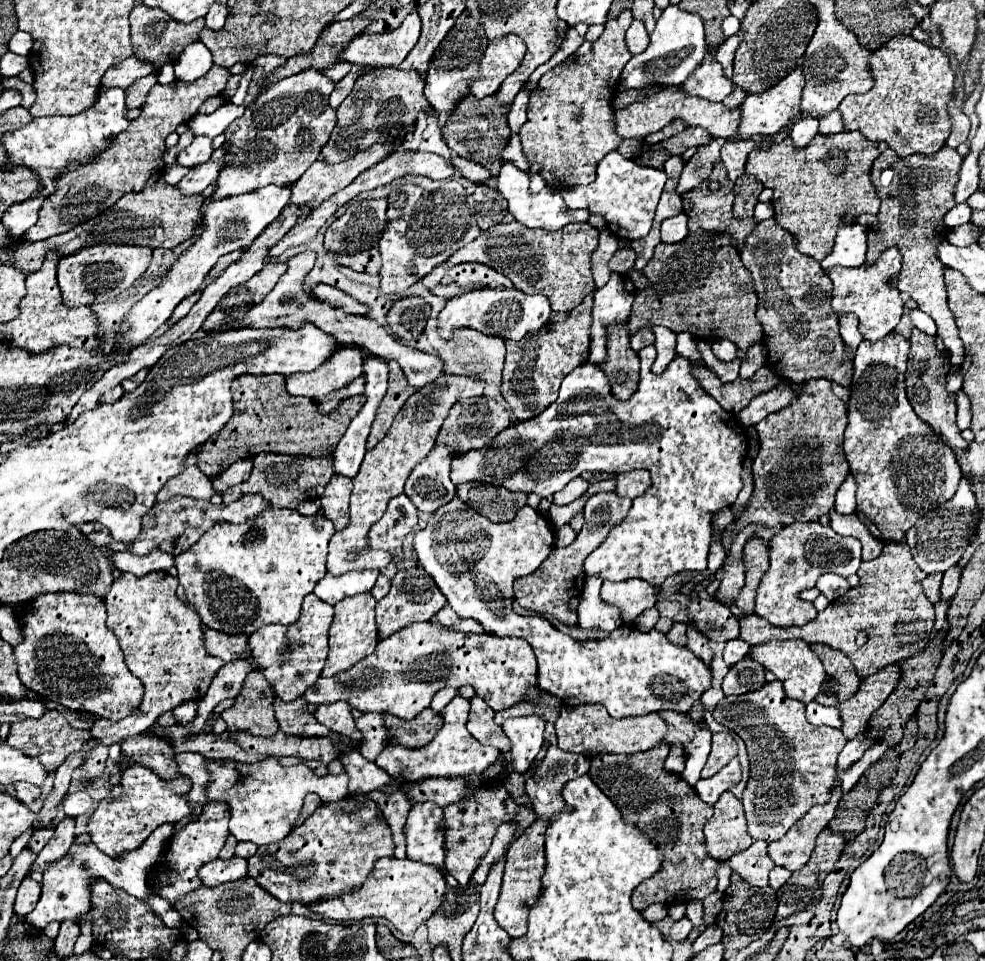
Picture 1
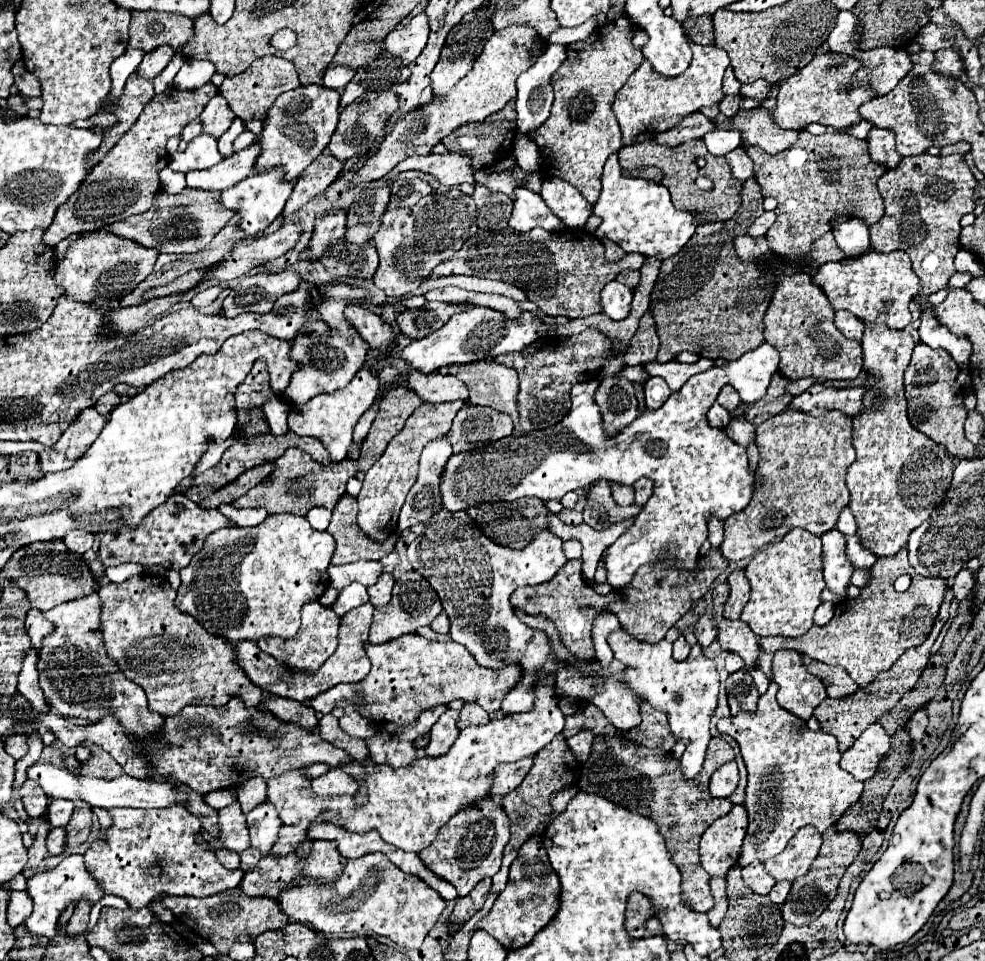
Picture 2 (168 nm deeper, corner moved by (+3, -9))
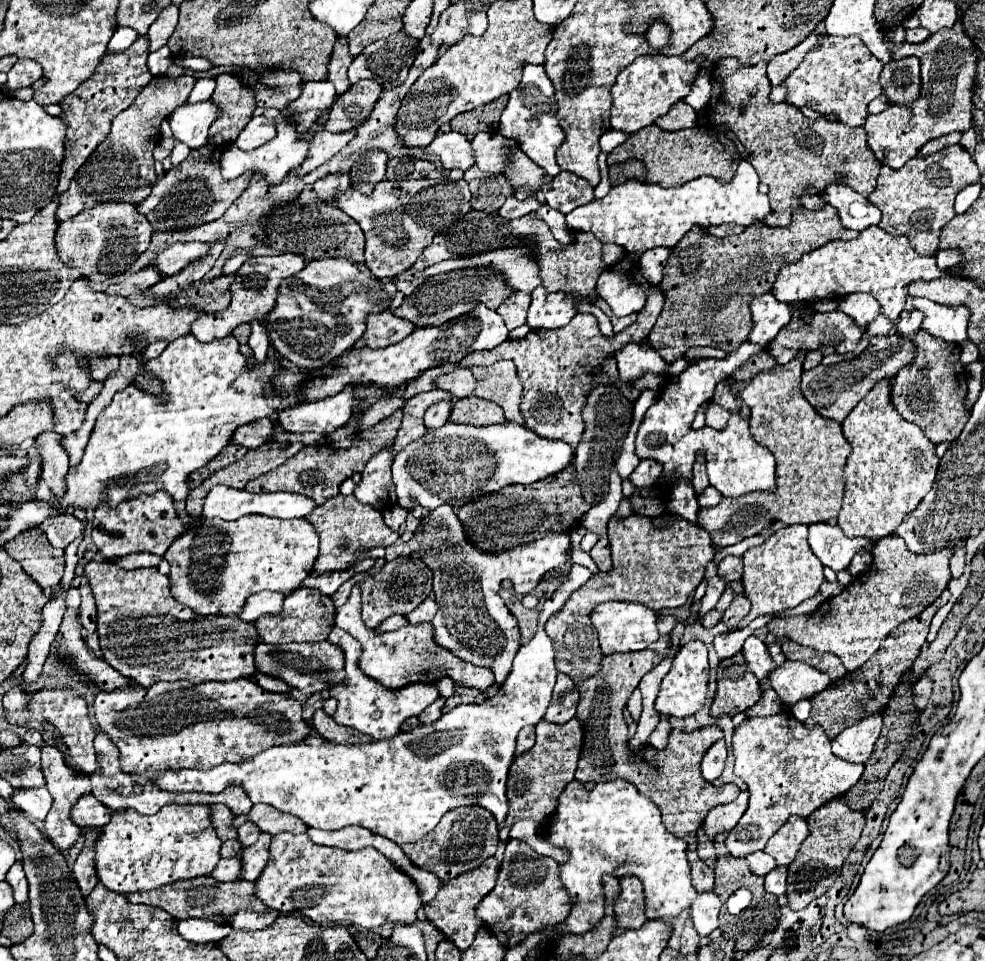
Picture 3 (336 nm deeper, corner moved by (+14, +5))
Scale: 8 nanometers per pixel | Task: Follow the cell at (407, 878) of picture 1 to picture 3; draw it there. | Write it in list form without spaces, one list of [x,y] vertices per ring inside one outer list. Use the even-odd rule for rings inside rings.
[[[279,833],[271,841],[269,863],[255,883],[255,895],[271,909],[281,913],[299,913],[309,917],[321,927],[331,927],[337,923],[351,923],[363,929],[373,929],[383,923],[413,925],[417,921],[417,909],[423,905],[417,883],[405,877],[383,853],[373,847],[363,847],[359,851],[343,851],[337,847],[315,845],[307,833]]]

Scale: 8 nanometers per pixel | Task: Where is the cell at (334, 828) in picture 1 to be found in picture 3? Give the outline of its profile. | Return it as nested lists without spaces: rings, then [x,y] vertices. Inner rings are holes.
[[[241,855],[221,859],[217,869],[211,873],[211,877],[217,881],[237,881],[241,877]]]

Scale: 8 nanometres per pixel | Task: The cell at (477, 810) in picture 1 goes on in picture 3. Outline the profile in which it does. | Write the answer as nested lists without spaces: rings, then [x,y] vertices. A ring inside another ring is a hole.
[[[465,805],[447,811],[439,821],[437,829],[433,829],[433,833],[429,833],[421,841],[401,845],[401,849],[415,865],[435,873],[441,881],[447,883],[455,879],[459,873],[471,871],[479,867],[487,857],[495,855],[497,843],[497,821],[493,813],[489,813],[481,805]]]

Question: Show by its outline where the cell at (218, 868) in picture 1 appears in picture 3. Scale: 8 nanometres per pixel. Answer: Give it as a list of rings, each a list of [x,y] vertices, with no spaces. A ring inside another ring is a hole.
[[[165,805],[155,815],[141,815],[133,809],[111,813],[111,821],[101,827],[93,845],[95,871],[101,885],[129,895],[149,891],[179,879],[211,875],[217,867],[221,839],[213,833],[207,805]]]

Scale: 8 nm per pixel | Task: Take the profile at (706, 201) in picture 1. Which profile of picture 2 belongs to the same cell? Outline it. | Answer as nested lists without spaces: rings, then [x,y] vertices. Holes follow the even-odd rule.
[[[654,139],[652,141],[644,141],[644,143],[636,143],[636,145],[630,145],[630,147],[622,147],[618,151],[620,155],[620,165],[622,169],[638,169],[638,167],[646,167],[646,165],[654,165],[654,167],[660,167],[664,177],[662,177],[662,185],[668,187],[670,195],[672,195],[672,203],[678,207],[678,209],[688,209],[688,211],[702,211],[706,213],[710,219],[714,215],[714,219],[718,221],[728,221],[740,207],[740,191],[742,191],[742,185],[744,181],[740,179],[734,179],[732,173],[730,173],[730,167],[728,167],[728,159],[726,157],[716,157],[716,155],[710,155],[704,141],[702,139],[692,139],[684,145],[678,145],[678,147],[664,147],[664,145],[658,145]],[[696,157],[706,157],[706,167],[698,167],[694,161]],[[696,177],[708,177],[712,181],[712,189],[710,191],[704,191],[700,187],[696,187]]]

